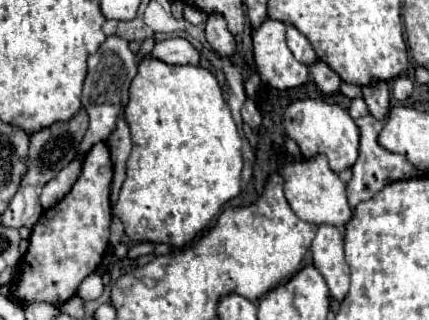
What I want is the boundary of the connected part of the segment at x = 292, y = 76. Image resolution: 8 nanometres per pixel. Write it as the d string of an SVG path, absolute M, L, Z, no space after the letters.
M264 20L264 24L254 30L254 64L258 66L260 78L264 84L276 90L288 90L288 88L298 88L308 80L308 66L298 62L294 54L290 52L286 44L286 26L278 20Z

